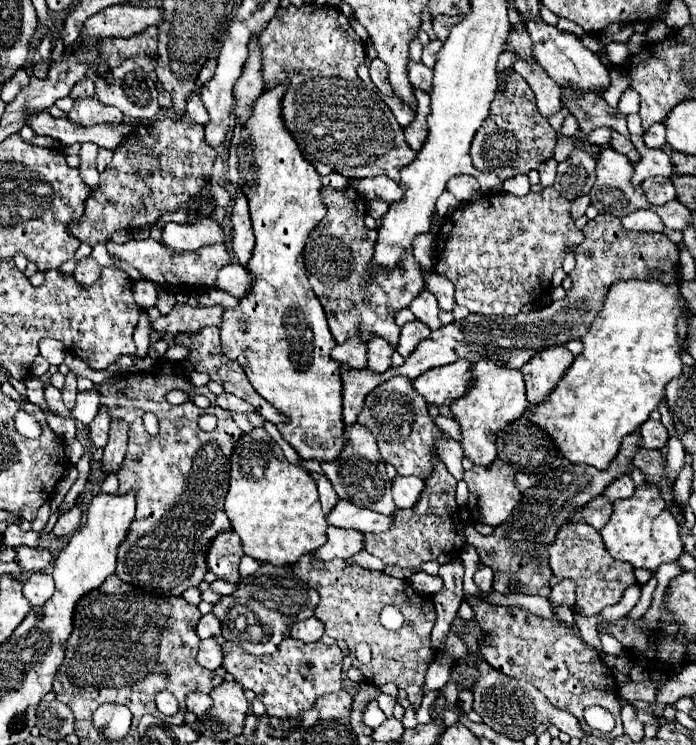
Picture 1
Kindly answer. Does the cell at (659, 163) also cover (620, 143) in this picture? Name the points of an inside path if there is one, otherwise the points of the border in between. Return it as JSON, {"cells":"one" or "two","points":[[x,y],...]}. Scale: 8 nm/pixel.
{"cells":"two","points":[[630,138],[632,144],[634,144],[635,148],[637,148],[638,152],[641,154],[641,160],[639,160],[639,162],[637,162],[634,165]]}

